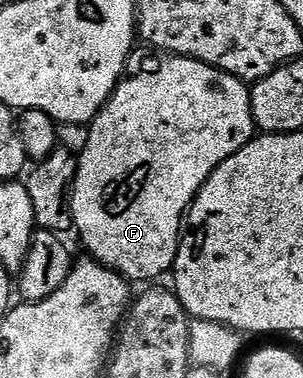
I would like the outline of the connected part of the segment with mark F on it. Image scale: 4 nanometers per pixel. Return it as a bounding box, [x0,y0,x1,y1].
[70,46,256,282]

